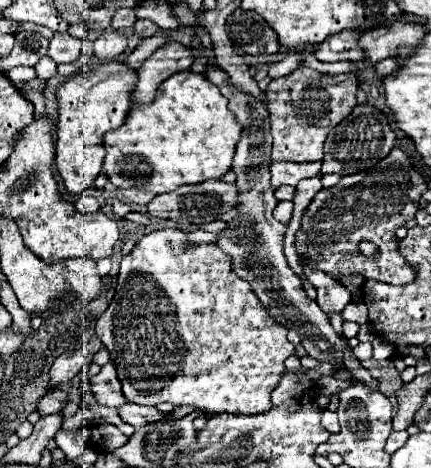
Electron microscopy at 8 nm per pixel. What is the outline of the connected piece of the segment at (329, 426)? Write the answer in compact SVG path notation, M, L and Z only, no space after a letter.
M324 410L321 414L321 424L331 434L338 433L340 431L340 424L336 412Z

